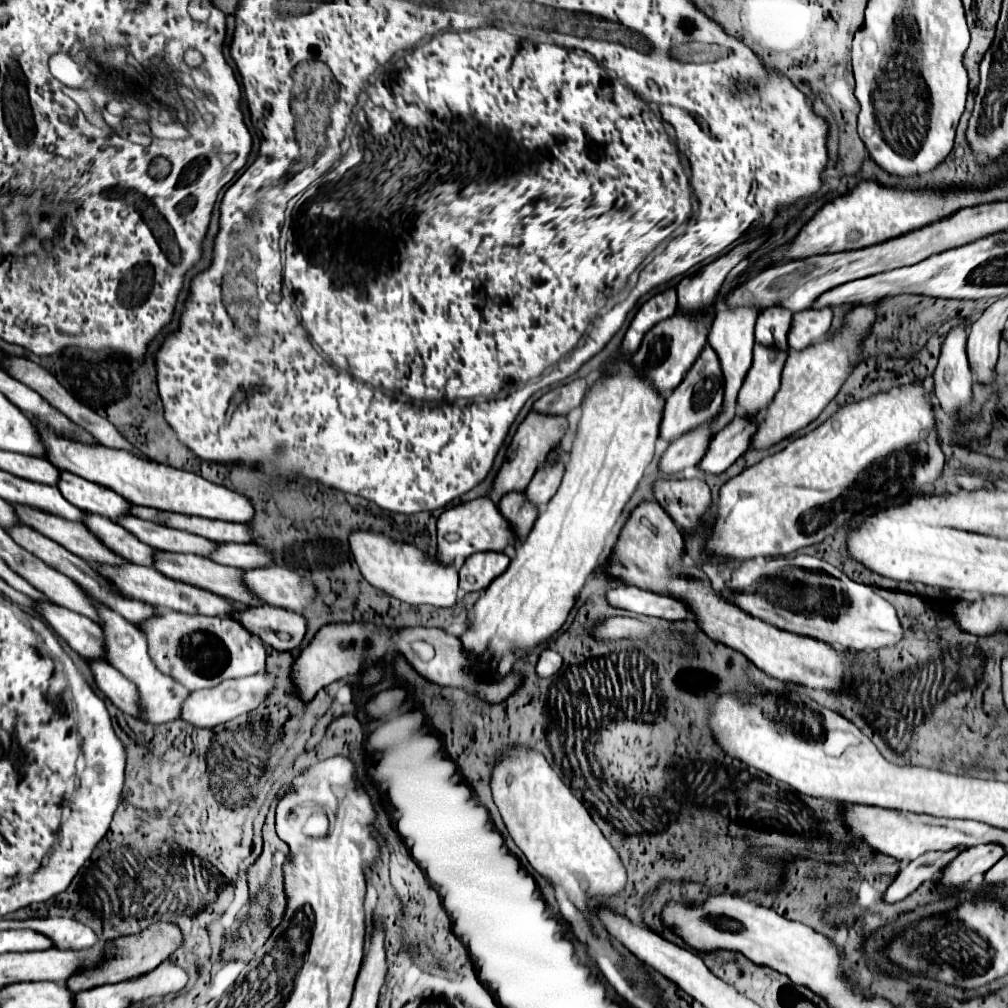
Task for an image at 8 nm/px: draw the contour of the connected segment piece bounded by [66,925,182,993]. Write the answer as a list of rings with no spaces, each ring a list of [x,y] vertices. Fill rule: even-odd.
[[[160,925],[158,929],[152,927],[152,931],[144,931],[144,935],[128,935],[128,937],[122,937],[122,939],[116,939],[116,947],[118,947],[118,953],[114,959],[94,967],[94,969],[86,969],[86,971],[80,971],[76,973],[74,977],[68,979],[66,985],[72,987],[72,991],[80,993],[84,989],[92,989],[92,987],[98,987],[98,985],[106,985],[106,983],[118,983],[118,981],[126,981],[126,979],[132,979],[136,975],[144,975],[146,971],[152,971],[156,969],[164,959],[168,959],[172,955],[172,951],[181,945],[180,930],[175,925]]]

